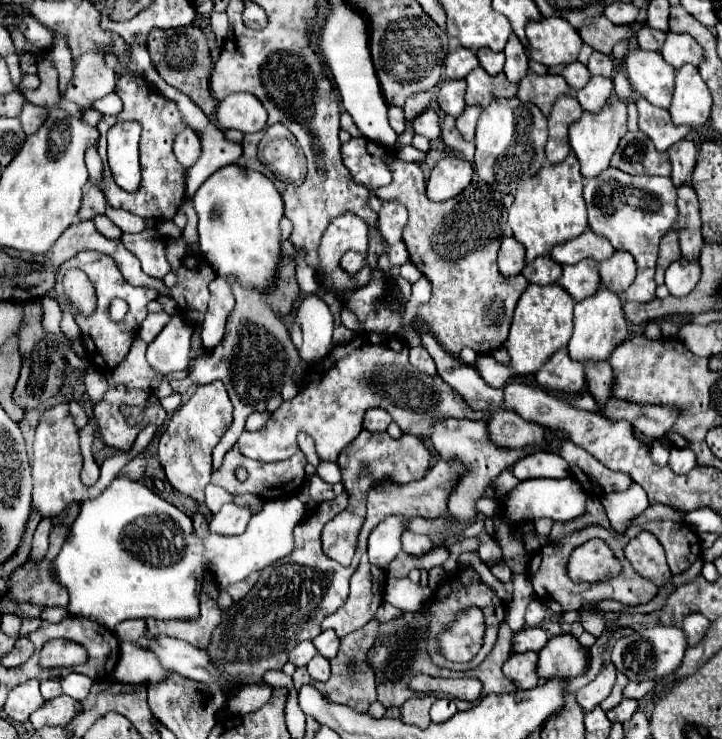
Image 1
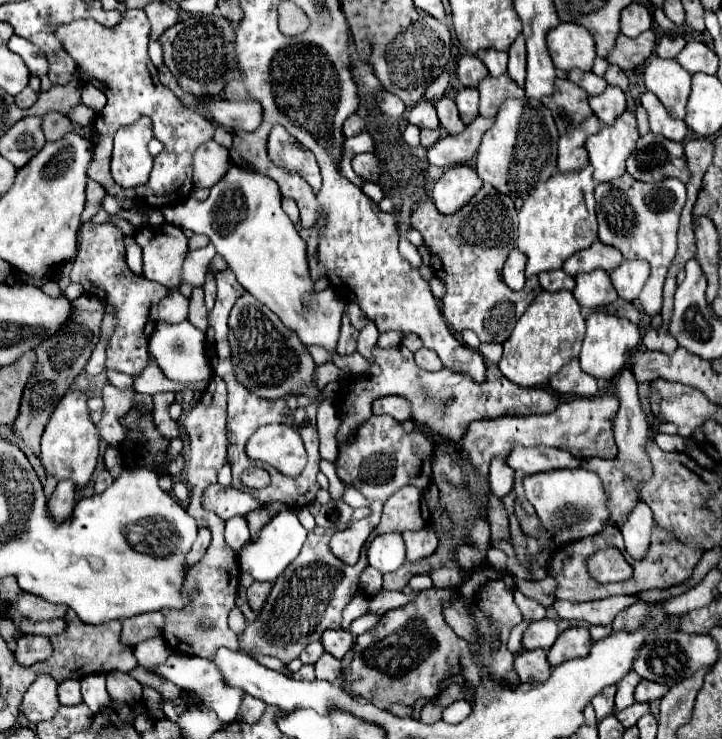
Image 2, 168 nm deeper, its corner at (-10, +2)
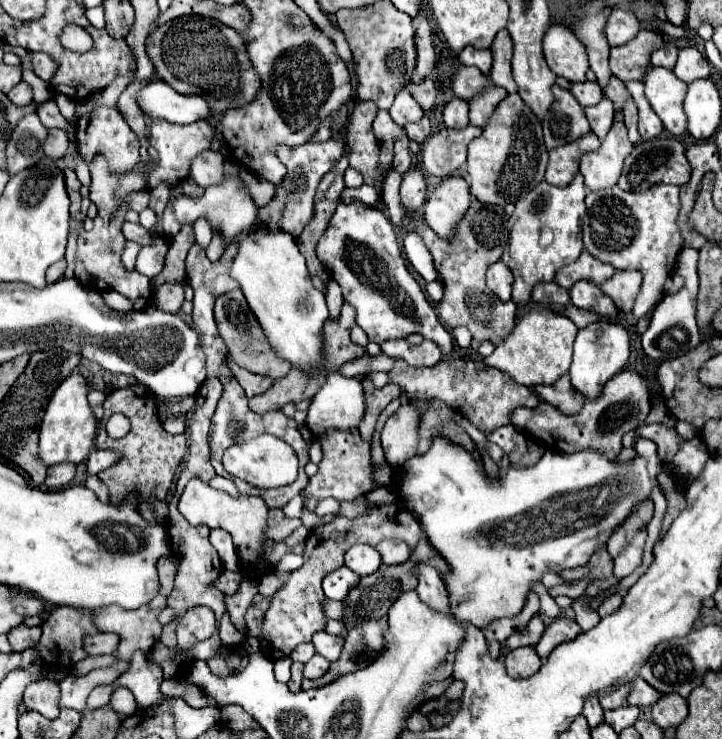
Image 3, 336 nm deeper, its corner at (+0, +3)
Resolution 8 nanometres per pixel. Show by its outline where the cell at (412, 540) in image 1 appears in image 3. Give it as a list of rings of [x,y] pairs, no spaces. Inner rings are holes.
[[[395,538],[381,540],[377,544],[377,550],[381,552],[385,564],[399,564],[411,556],[411,546],[405,544],[403,540],[395,540]]]

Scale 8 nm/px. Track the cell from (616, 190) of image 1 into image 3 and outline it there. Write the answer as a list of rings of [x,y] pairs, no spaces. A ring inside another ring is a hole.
[[[653,184],[645,192],[625,192],[619,186],[613,186],[589,192],[585,198],[585,206],[585,250],[601,262],[609,262],[613,268],[633,268],[643,274],[643,284],[631,310],[635,318],[643,318],[663,298],[663,282],[675,270],[677,254],[683,248],[681,234],[675,224],[679,212],[679,186]]]

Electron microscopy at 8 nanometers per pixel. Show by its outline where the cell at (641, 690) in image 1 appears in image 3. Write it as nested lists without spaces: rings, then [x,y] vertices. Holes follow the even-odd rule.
[[[635,678],[633,680],[633,688],[627,696],[627,702],[633,706],[651,706],[661,694],[657,690],[653,690],[643,678]]]

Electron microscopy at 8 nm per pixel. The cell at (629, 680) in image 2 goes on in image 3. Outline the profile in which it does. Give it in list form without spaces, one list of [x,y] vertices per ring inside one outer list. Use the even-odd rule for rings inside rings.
[[[627,682],[627,684],[623,684],[623,686],[619,686],[619,688],[611,690],[611,692],[601,692],[599,694],[599,702],[601,702],[603,710],[613,710],[613,708],[623,706],[629,690],[631,690],[631,684]]]

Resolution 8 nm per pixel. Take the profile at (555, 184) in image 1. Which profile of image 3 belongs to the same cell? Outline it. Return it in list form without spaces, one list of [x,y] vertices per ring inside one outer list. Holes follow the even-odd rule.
[[[579,172],[571,184],[567,186],[553,186],[553,184],[547,184],[547,182],[541,182],[537,184],[521,202],[515,204],[515,212],[511,216],[511,238],[509,238],[509,248],[507,248],[507,266],[511,268],[513,276],[515,276],[515,282],[513,282],[513,300],[517,304],[525,304],[529,298],[531,298],[531,290],[537,282],[551,282],[555,272],[577,260],[581,250],[583,250],[583,240],[581,240],[581,218],[585,214],[585,200],[587,196],[587,190],[585,190],[585,184],[583,184],[583,174]]]

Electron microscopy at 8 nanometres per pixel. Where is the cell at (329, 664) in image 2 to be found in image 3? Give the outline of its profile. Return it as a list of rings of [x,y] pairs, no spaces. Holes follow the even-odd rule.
[[[315,654],[307,664],[305,664],[305,670],[303,670],[303,676],[307,680],[315,680],[315,678],[321,678],[329,668],[329,660],[325,660],[323,656]]]

